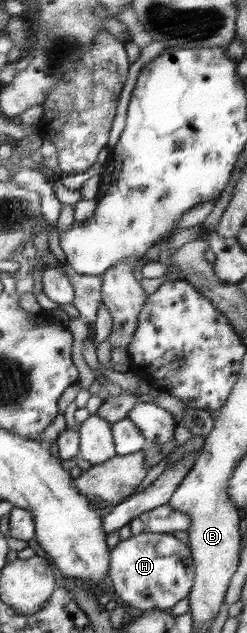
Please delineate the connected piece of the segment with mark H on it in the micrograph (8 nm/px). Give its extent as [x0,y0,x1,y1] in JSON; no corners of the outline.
[109,533,195,612]

